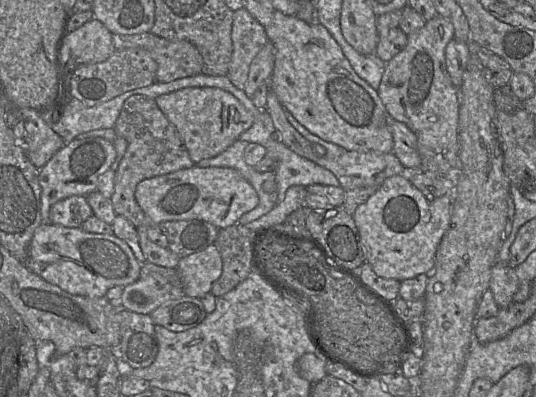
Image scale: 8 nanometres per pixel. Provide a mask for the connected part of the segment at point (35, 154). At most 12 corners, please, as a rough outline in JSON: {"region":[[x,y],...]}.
{"region":[[21,110],[20,144],[39,169],[66,144],[42,119]]}

